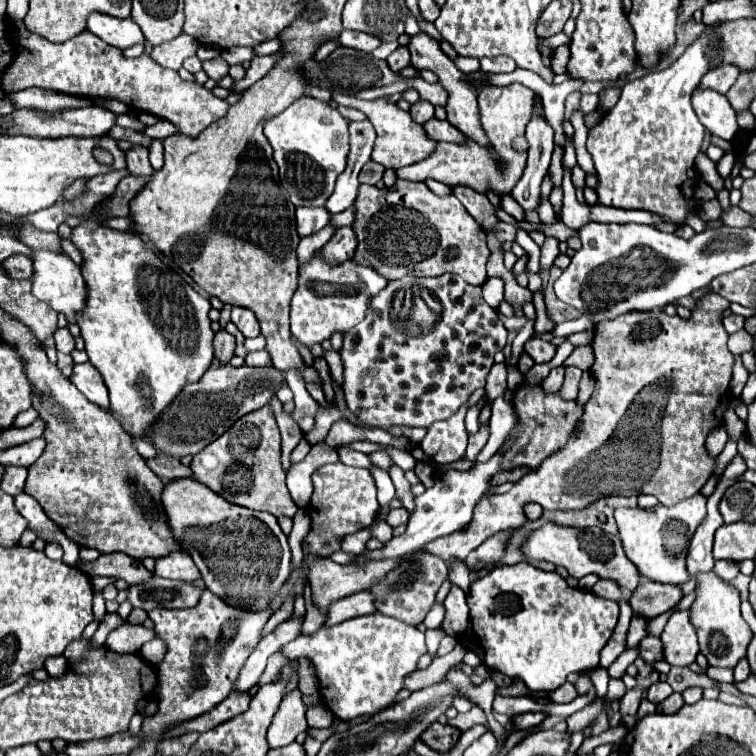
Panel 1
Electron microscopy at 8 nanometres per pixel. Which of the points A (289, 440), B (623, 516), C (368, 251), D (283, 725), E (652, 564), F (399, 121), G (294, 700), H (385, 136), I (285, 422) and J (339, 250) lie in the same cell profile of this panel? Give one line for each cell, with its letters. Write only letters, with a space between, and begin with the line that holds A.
A I
B E
C
D G
F H
J

